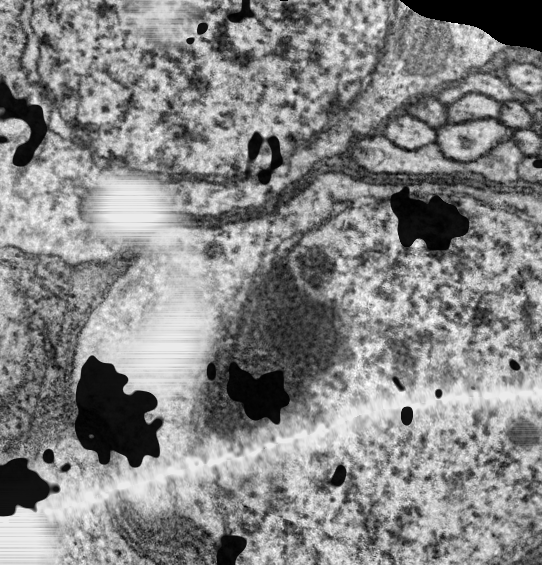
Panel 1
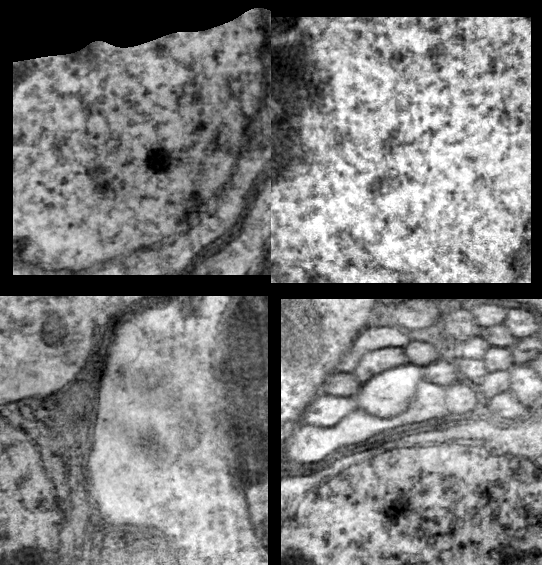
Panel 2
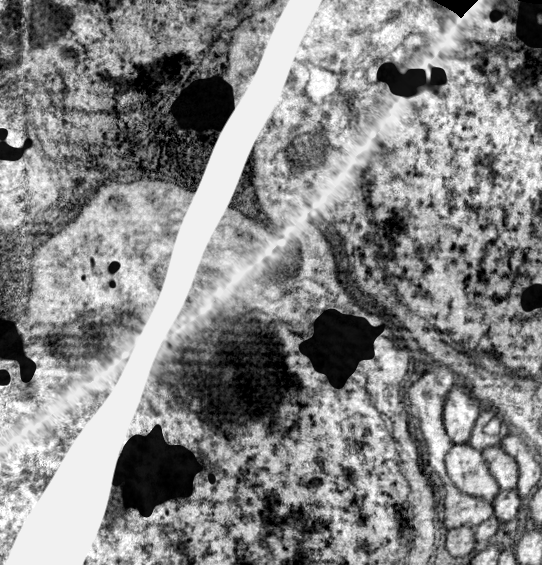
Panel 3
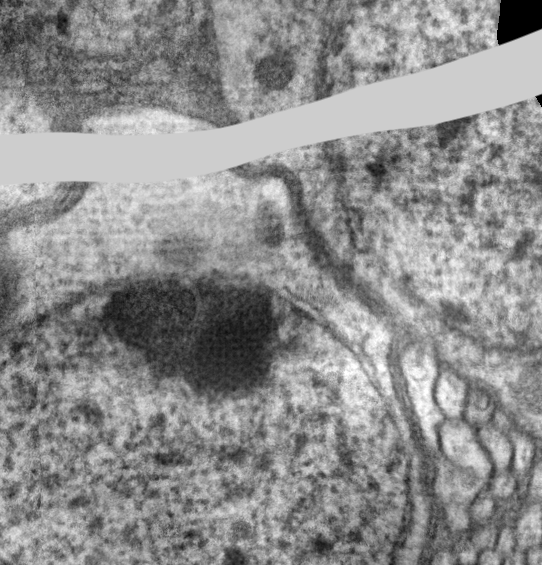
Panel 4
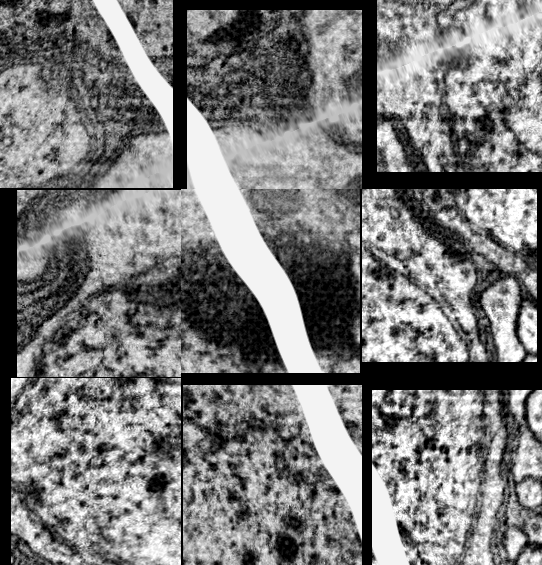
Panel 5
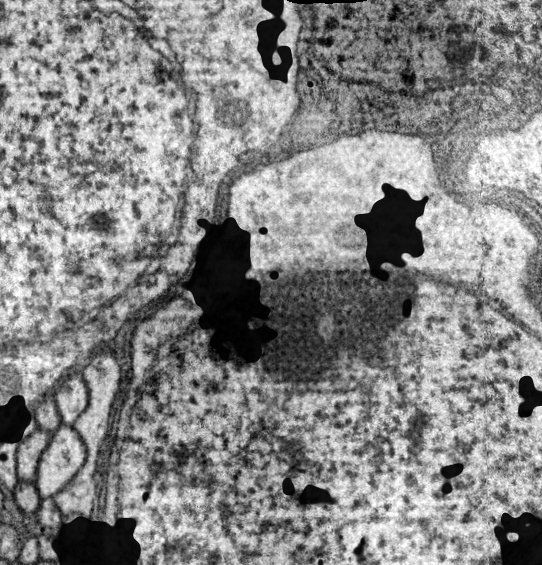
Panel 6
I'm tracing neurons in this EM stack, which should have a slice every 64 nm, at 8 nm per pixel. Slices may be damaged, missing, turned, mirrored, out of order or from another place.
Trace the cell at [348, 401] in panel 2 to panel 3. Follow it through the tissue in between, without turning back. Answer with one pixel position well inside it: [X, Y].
[461, 414]

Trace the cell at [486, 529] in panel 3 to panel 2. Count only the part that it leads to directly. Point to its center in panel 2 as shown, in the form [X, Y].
[443, 372]

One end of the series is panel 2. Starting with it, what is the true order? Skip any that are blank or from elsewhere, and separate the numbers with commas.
2, 6, 1, 4, 5, 3

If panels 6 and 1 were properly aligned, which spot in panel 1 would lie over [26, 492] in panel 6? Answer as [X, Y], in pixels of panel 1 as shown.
[517, 117]

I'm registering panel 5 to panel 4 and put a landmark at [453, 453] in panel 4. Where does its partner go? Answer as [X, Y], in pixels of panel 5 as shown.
[535, 428]

